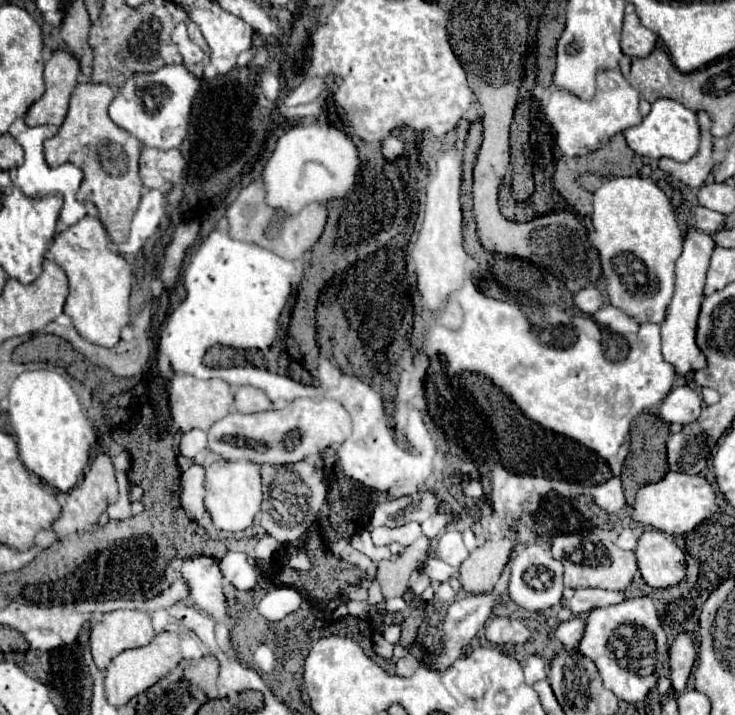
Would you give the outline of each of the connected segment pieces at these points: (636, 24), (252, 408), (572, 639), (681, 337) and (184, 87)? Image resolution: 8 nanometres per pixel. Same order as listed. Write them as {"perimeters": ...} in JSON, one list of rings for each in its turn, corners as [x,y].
{"perimeters":[[[[627,4],[625,8],[625,20],[623,20],[623,32],[621,32],[621,50],[623,54],[631,58],[643,58],[649,56],[657,42],[657,34],[645,28],[635,14],[635,8]]],[[[239,386],[235,392],[235,408],[237,408],[237,412],[251,414],[251,412],[271,410],[273,404],[263,390],[259,390],[255,386]]],[[[571,618],[567,622],[561,622],[555,630],[555,636],[561,644],[565,644],[565,648],[577,648],[577,644],[581,642],[585,632],[585,620],[581,618]]],[[[689,226],[685,240],[683,240],[683,252],[675,266],[675,294],[667,308],[667,318],[661,324],[661,340],[663,340],[663,356],[667,362],[671,362],[677,370],[677,374],[687,376],[693,370],[701,370],[705,366],[703,352],[695,344],[695,330],[697,330],[697,316],[703,302],[703,286],[705,286],[705,274],[709,268],[709,260],[713,254],[715,242],[711,242],[711,236],[705,232],[699,232],[697,228]]],[[[181,64],[163,66],[163,70],[157,70],[155,74],[133,74],[111,102],[109,116],[117,126],[129,130],[149,148],[179,148],[187,136],[191,104],[197,90],[199,80]]]]}

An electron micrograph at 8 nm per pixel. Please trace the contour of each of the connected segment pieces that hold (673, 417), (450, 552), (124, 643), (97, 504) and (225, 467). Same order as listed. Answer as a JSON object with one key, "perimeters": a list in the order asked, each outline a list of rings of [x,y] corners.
{"perimeters":[[[[687,384],[673,388],[661,404],[661,420],[667,424],[691,424],[701,414],[703,398]]],[[[447,532],[441,536],[439,544],[437,544],[437,554],[449,562],[451,566],[459,566],[465,558],[467,558],[467,550],[465,550],[465,544],[461,540],[461,534],[459,532]]],[[[115,610],[101,616],[91,630],[91,654],[95,664],[105,670],[109,662],[129,650],[149,644],[155,636],[151,618],[139,610]]],[[[99,452],[91,464],[91,468],[87,470],[85,474],[85,480],[73,488],[69,494],[67,494],[67,502],[61,510],[61,516],[53,522],[53,530],[59,534],[59,536],[67,536],[67,534],[73,534],[73,532],[79,532],[79,530],[87,530],[91,526],[97,524],[97,516],[101,512],[105,512],[107,504],[115,502],[117,500],[117,482],[115,482],[115,468],[111,464],[111,458],[109,454],[105,452]]],[[[217,460],[207,468],[205,474],[205,506],[211,514],[211,520],[215,528],[225,532],[243,532],[253,524],[255,514],[261,508],[263,500],[263,486],[261,486],[261,466],[249,460],[239,462],[227,462]]]]}

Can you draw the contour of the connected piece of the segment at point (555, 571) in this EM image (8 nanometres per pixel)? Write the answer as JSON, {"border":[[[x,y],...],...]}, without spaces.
{"border":[[[531,544],[519,550],[519,556],[513,562],[511,580],[509,580],[509,596],[515,604],[531,612],[543,612],[561,602],[563,588],[565,588],[563,586],[563,566],[559,566],[559,562],[555,562],[551,554],[547,554],[545,546]]]}

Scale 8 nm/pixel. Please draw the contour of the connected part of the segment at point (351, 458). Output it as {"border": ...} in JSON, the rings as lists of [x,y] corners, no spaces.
{"border":[[[343,374],[339,380],[339,386],[329,390],[329,396],[339,400],[345,406],[345,410],[351,414],[351,420],[353,420],[353,434],[351,434],[351,438],[347,438],[341,444],[341,448],[337,452],[343,472],[349,478],[353,478],[373,490],[393,492],[393,496],[415,492],[417,484],[421,480],[421,462],[417,456],[401,450],[395,444],[389,428],[387,428],[385,406],[383,406],[381,394],[375,392],[369,384],[365,384],[357,376]]]}

